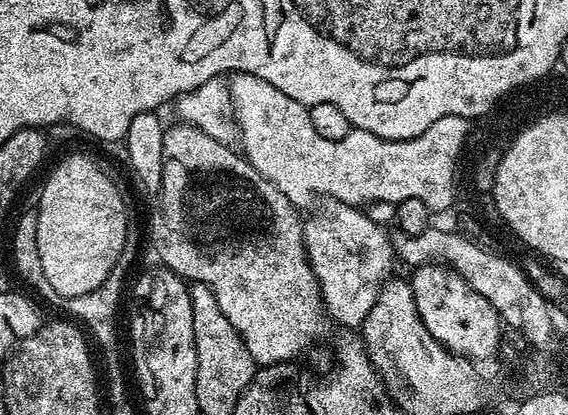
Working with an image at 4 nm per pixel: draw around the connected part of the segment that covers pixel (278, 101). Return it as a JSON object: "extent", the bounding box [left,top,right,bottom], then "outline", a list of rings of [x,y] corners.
{"extent":[229,74,471,212],"outline":[[[251,74],[229,75],[230,99],[234,105],[234,120],[238,128],[241,153],[260,176],[267,178],[296,208],[303,208],[310,202],[313,194],[323,194],[326,200],[342,202],[346,206],[361,207],[372,202],[398,203],[400,200],[415,198],[424,200],[432,212],[446,210],[454,202],[454,165],[458,153],[466,142],[466,133],[471,123],[453,114],[444,116],[432,124],[420,136],[391,142],[367,130],[351,129],[344,140],[324,140],[316,128],[312,128],[309,109],[301,106],[292,96],[284,96],[280,88],[272,88],[268,80],[260,80]]]}

